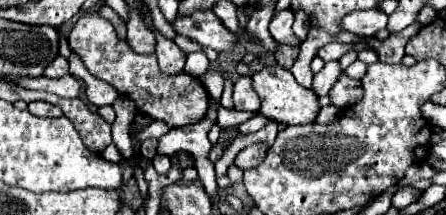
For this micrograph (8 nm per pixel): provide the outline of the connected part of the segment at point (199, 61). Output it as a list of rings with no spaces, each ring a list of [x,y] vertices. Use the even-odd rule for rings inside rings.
[[[194,52],[194,54],[186,56],[186,68],[184,70],[192,76],[202,76],[208,70],[208,66],[210,66],[208,58],[202,52]]]

